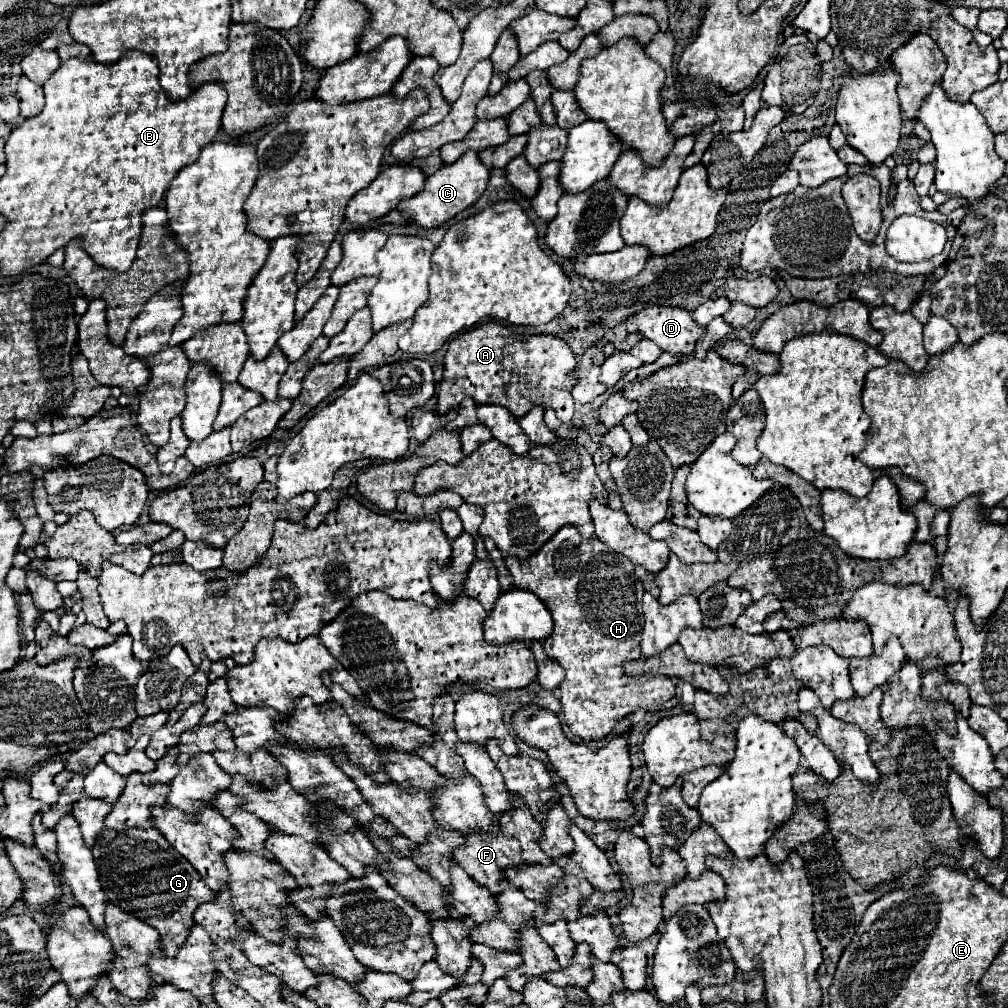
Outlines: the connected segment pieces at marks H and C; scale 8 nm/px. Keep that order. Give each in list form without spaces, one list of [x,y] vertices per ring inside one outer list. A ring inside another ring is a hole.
[[[561,528],[531,560],[517,560],[513,556],[505,558],[509,572],[513,576],[515,588],[531,590],[551,612],[555,628],[553,634],[543,642],[543,648],[549,660],[563,666],[567,678],[559,686],[561,692],[561,706],[565,714],[565,722],[569,730],[579,740],[601,740],[613,732],[617,722],[627,714],[633,714],[641,708],[655,708],[675,696],[673,680],[665,676],[639,676],[631,678],[623,672],[623,662],[637,660],[641,656],[639,642],[643,630],[643,614],[641,614],[641,598],[643,598],[643,584],[637,580],[633,572],[633,564],[611,552],[601,540],[591,538],[583,540],[575,528]]]
[[[465,152],[455,164],[447,164],[441,170],[437,170],[433,176],[425,180],[423,192],[415,194],[409,200],[403,200],[397,210],[407,214],[411,222],[419,224],[421,228],[439,228],[465,208],[469,208],[487,188],[489,182],[489,168],[479,160],[475,152]]]

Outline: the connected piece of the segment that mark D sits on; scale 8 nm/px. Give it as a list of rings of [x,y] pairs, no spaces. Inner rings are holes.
[[[647,306],[639,314],[629,316],[625,326],[629,332],[649,338],[663,352],[679,358],[693,354],[697,340],[705,336],[705,330],[695,324],[687,310],[671,306]]]

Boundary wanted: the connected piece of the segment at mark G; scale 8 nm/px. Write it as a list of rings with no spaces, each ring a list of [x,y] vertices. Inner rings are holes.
[[[131,828],[127,832],[105,830],[101,832],[99,844],[93,846],[93,856],[109,902],[159,930],[165,956],[175,956],[175,952],[179,952],[179,948],[187,940],[191,926],[195,924],[193,912],[197,910],[197,906],[215,900],[215,893],[203,884],[203,878],[187,860],[183,860],[179,854],[173,858],[163,856],[163,838],[161,844],[159,834],[157,840],[155,836],[151,838],[151,828]],[[161,860],[165,864],[159,864]]]

